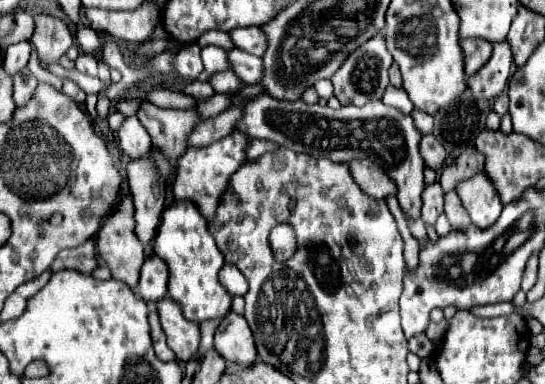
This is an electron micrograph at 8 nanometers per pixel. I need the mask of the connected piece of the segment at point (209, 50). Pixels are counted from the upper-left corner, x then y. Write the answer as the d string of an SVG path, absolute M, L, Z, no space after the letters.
M208 45L202 49L202 61L204 61L204 71L198 75L198 81L208 81L208 77L216 71L228 69L228 59L226 51L216 45Z

